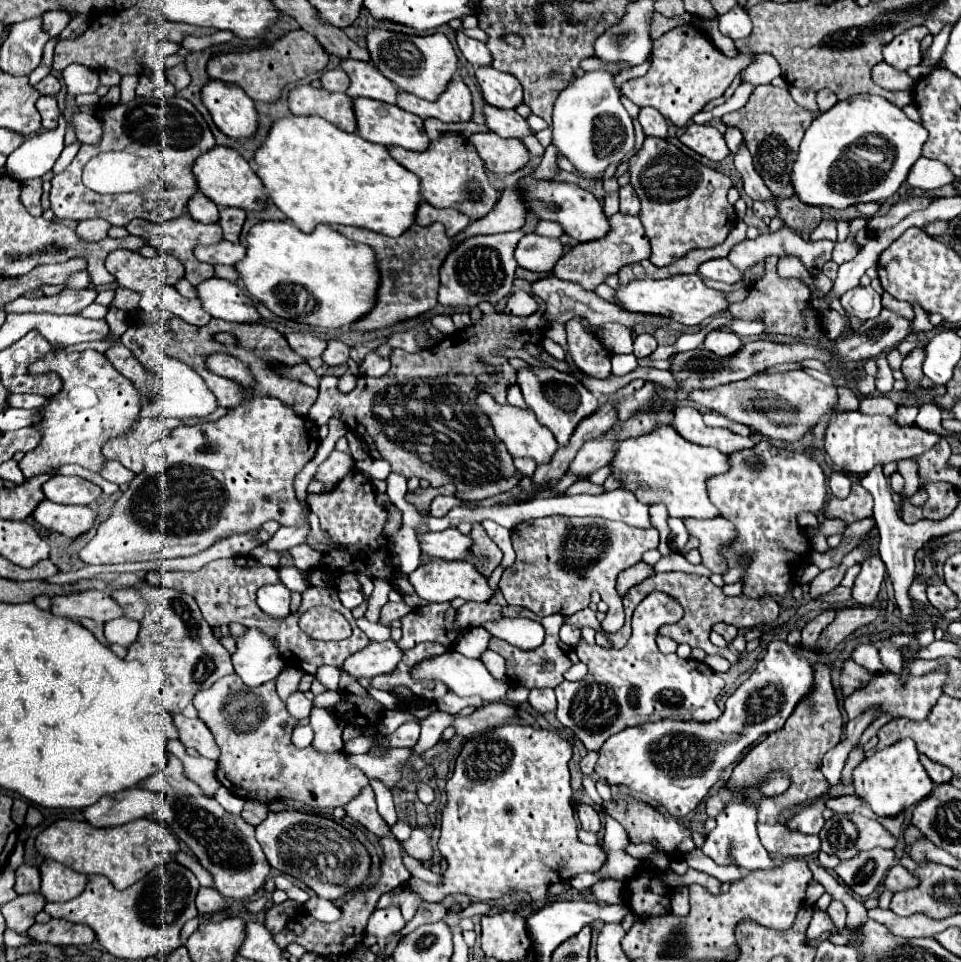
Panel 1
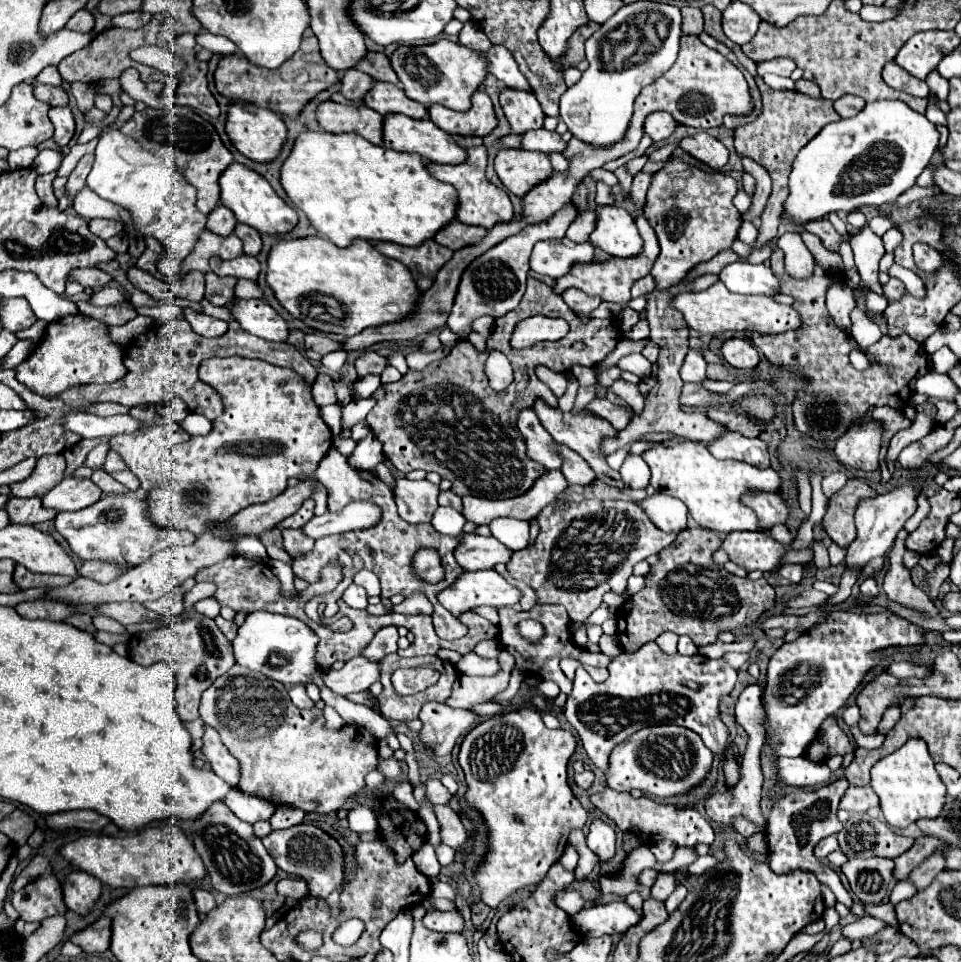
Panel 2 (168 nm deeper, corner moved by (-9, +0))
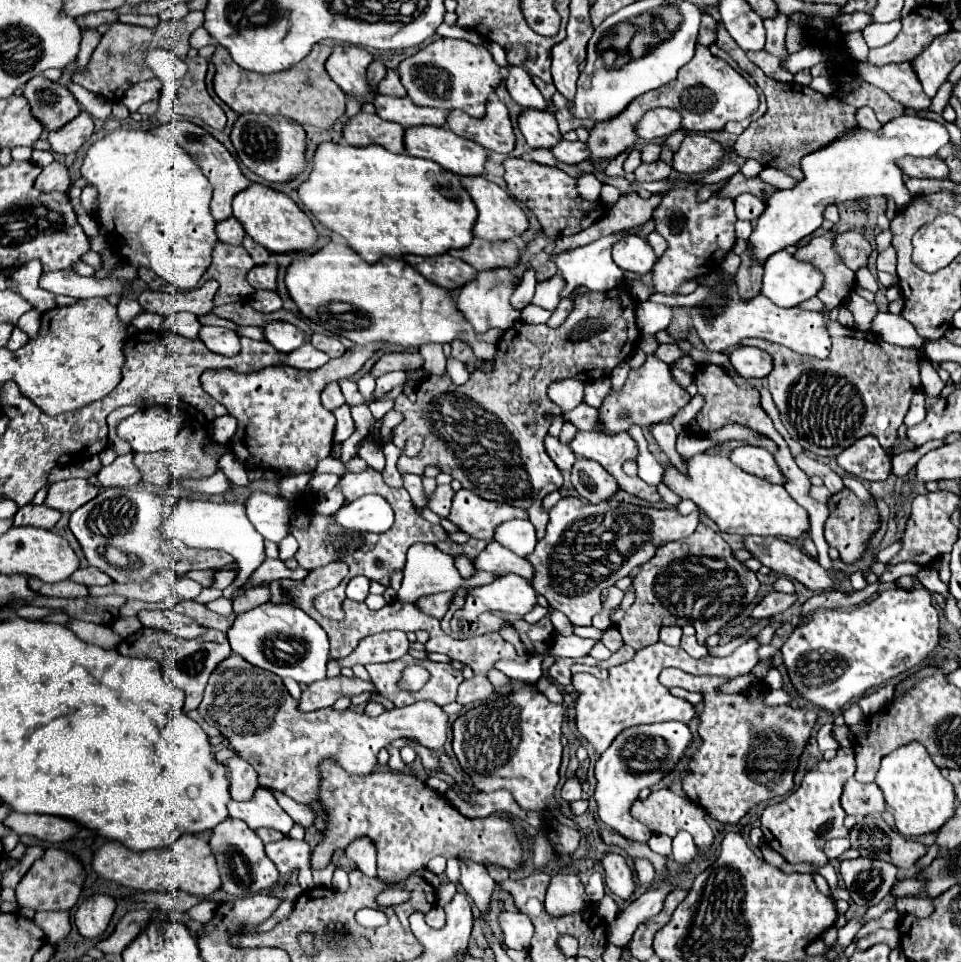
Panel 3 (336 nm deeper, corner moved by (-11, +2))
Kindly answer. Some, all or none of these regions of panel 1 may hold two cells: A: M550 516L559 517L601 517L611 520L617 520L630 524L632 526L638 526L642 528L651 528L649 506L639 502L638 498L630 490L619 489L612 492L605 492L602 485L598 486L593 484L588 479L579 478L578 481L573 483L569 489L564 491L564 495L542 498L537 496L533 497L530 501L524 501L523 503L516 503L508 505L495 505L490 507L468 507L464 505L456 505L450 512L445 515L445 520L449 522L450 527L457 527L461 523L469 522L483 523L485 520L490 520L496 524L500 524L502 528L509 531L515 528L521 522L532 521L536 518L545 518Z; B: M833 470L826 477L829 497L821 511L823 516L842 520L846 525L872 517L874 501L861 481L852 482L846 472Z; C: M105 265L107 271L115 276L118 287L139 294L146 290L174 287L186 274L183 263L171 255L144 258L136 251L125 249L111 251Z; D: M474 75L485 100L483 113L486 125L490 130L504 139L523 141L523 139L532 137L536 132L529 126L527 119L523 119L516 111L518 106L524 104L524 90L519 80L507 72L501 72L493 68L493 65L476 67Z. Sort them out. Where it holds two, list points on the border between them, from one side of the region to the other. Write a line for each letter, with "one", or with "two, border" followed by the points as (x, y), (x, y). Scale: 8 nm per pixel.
A: two, border (604, 493), (584, 493), (564, 495)
B: two, border (852, 482), (849, 493), (844, 497), (829, 495)
C: one
D: two, border (485, 103), (488, 102), (496, 108), (515, 110)

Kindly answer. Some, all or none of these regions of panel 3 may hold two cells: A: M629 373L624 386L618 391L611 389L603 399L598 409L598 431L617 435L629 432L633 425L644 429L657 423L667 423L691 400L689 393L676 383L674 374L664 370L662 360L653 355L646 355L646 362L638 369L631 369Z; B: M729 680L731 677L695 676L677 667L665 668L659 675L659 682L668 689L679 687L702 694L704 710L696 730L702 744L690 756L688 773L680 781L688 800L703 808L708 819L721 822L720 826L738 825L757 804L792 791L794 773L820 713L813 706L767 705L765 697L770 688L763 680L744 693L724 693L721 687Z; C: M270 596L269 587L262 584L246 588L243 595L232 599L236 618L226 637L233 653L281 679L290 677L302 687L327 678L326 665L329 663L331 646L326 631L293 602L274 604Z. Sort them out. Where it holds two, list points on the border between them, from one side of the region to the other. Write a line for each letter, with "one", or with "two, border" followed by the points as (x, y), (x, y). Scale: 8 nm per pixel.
A: one
B: one
C: two, border (269, 601), (264, 601), (236, 615)

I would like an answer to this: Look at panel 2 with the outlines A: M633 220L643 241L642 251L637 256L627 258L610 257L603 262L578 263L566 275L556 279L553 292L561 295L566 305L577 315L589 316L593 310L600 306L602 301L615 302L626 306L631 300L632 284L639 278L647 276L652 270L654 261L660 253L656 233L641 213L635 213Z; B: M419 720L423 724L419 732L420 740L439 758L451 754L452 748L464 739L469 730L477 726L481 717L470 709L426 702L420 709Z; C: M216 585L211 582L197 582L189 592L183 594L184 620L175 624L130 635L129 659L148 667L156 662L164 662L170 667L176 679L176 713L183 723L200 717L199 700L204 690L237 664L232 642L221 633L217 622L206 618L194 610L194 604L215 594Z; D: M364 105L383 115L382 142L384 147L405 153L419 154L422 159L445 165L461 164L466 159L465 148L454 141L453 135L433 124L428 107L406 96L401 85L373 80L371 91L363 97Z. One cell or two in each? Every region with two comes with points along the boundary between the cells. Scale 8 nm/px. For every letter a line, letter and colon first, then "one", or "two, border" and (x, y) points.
A: two, border (560, 294), (568, 287), (576, 287), (590, 296), (596, 296), (602, 300)
B: one
C: one
D: two, border (383, 115), (390, 112), (398, 112), (409, 117), (428, 117)

